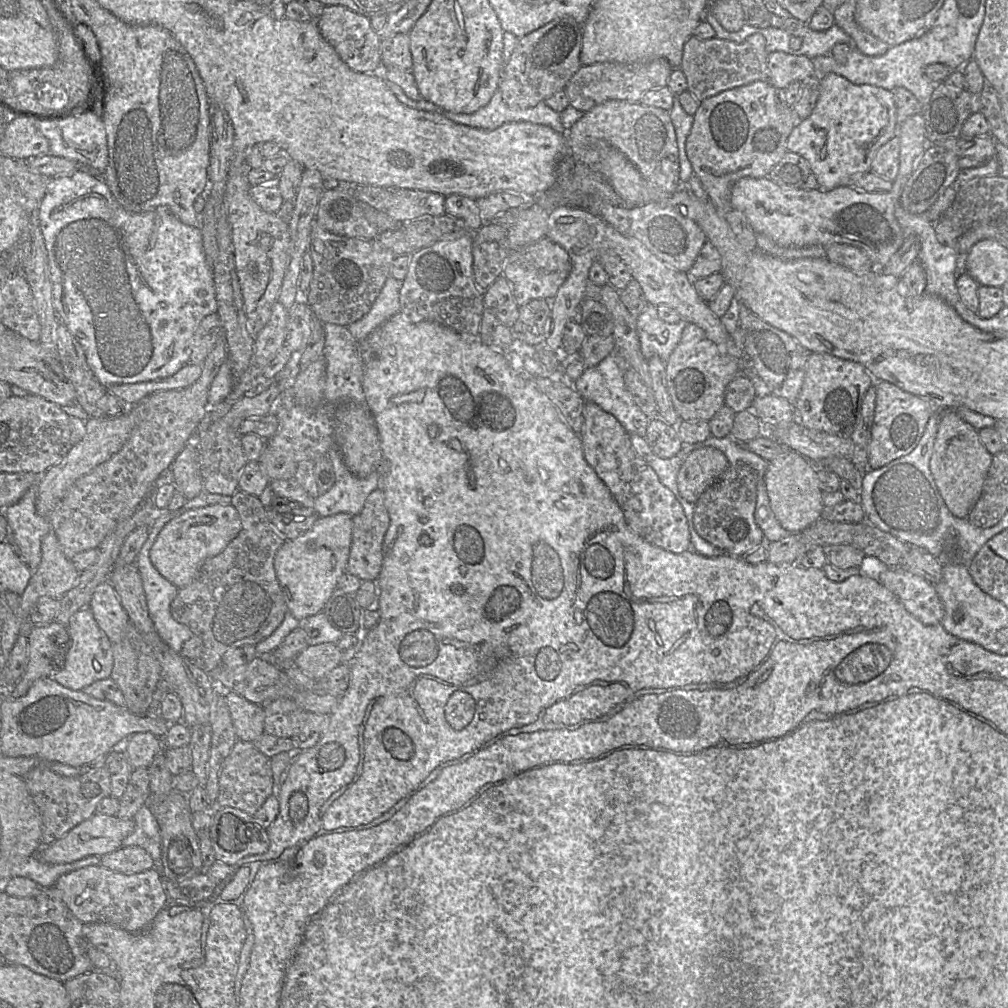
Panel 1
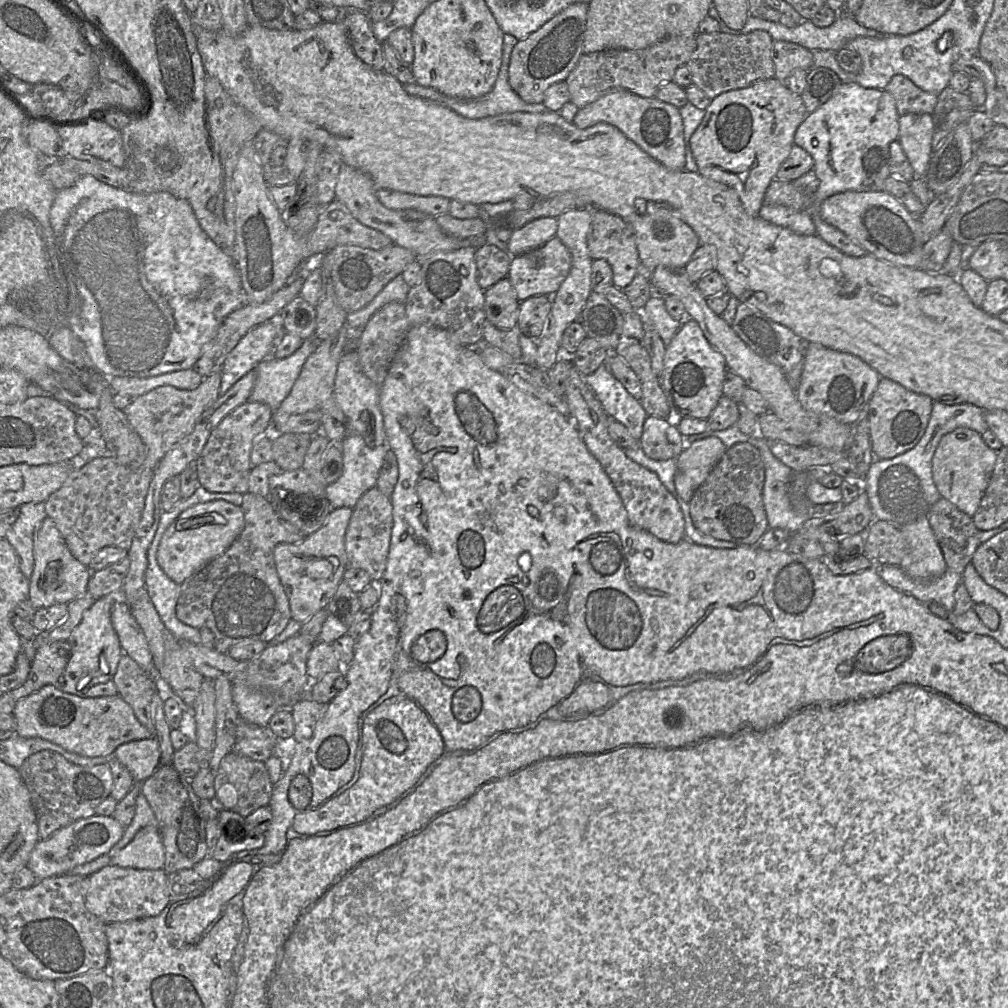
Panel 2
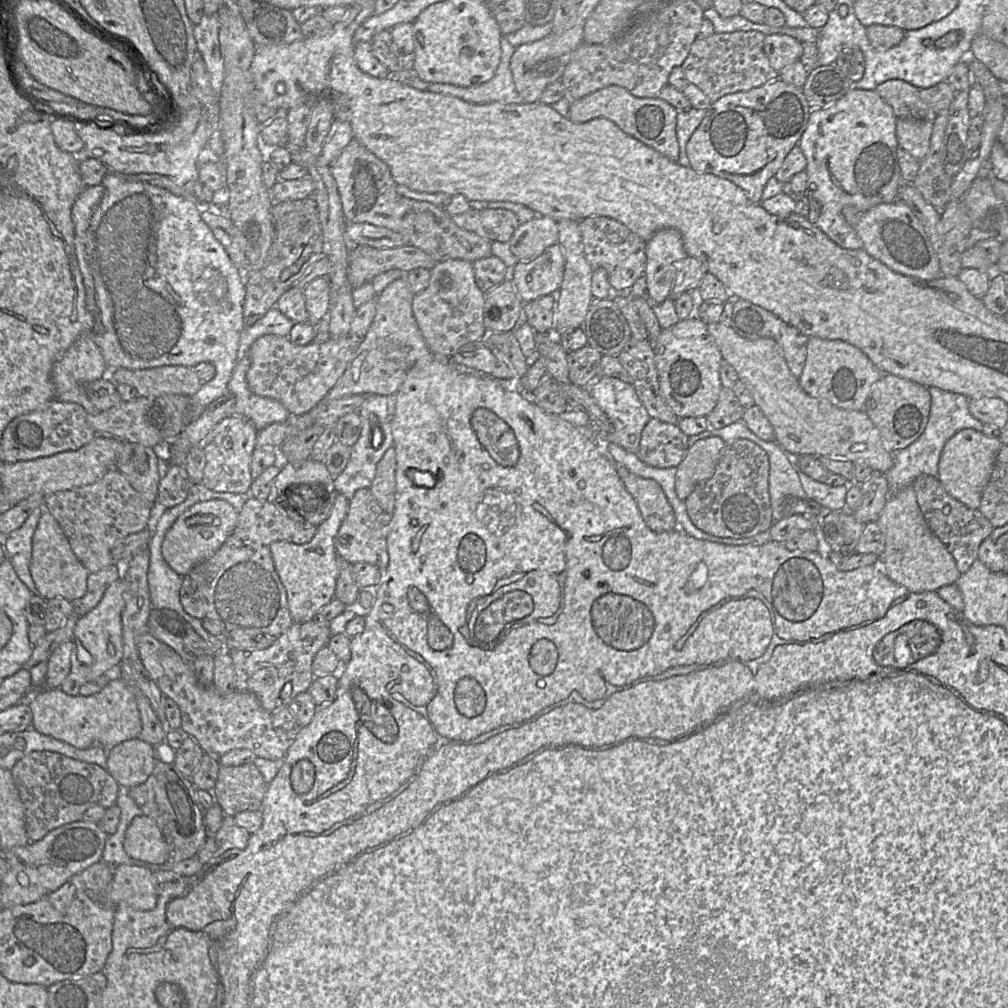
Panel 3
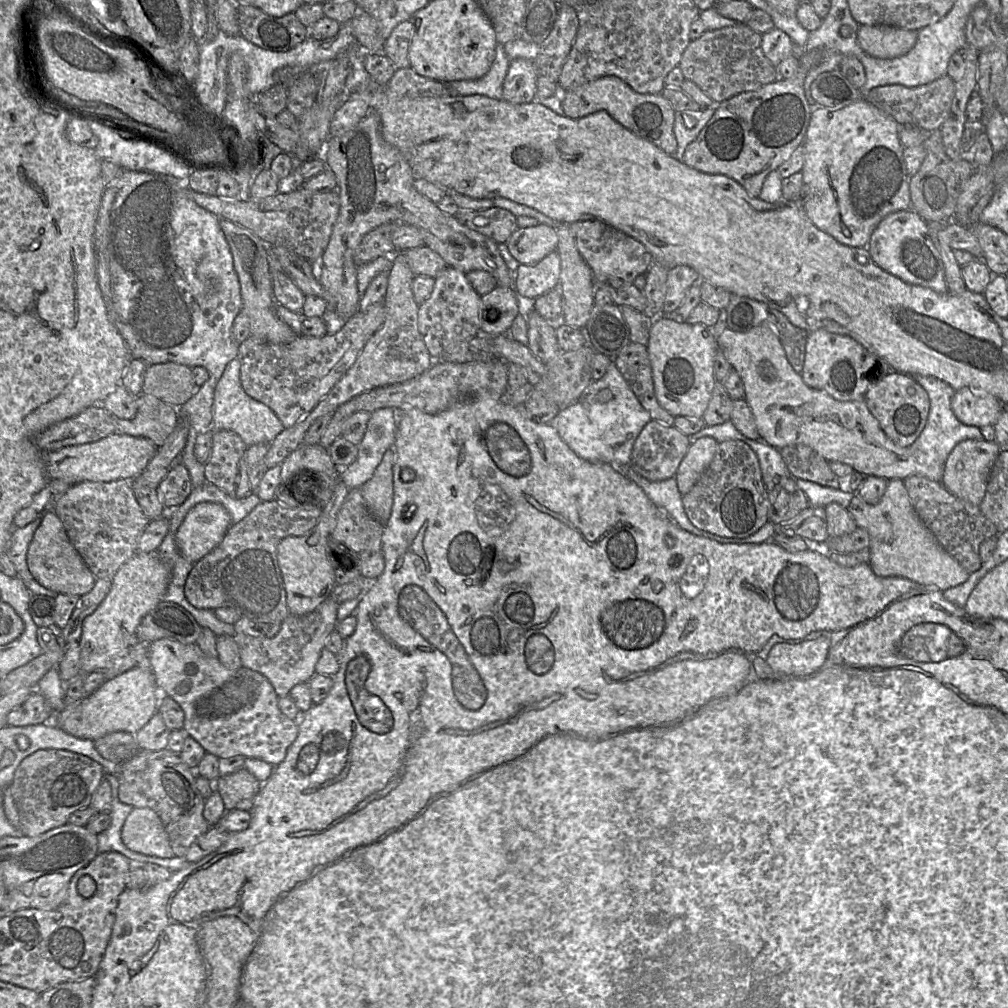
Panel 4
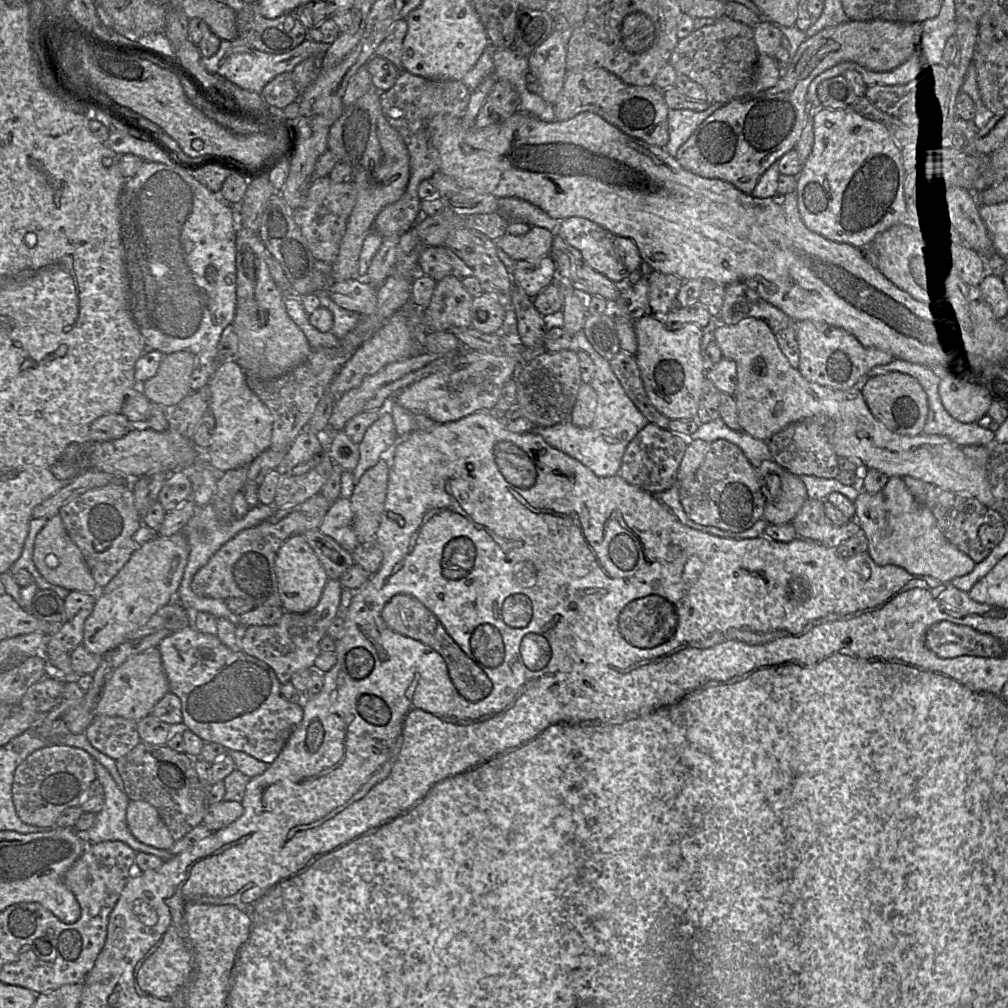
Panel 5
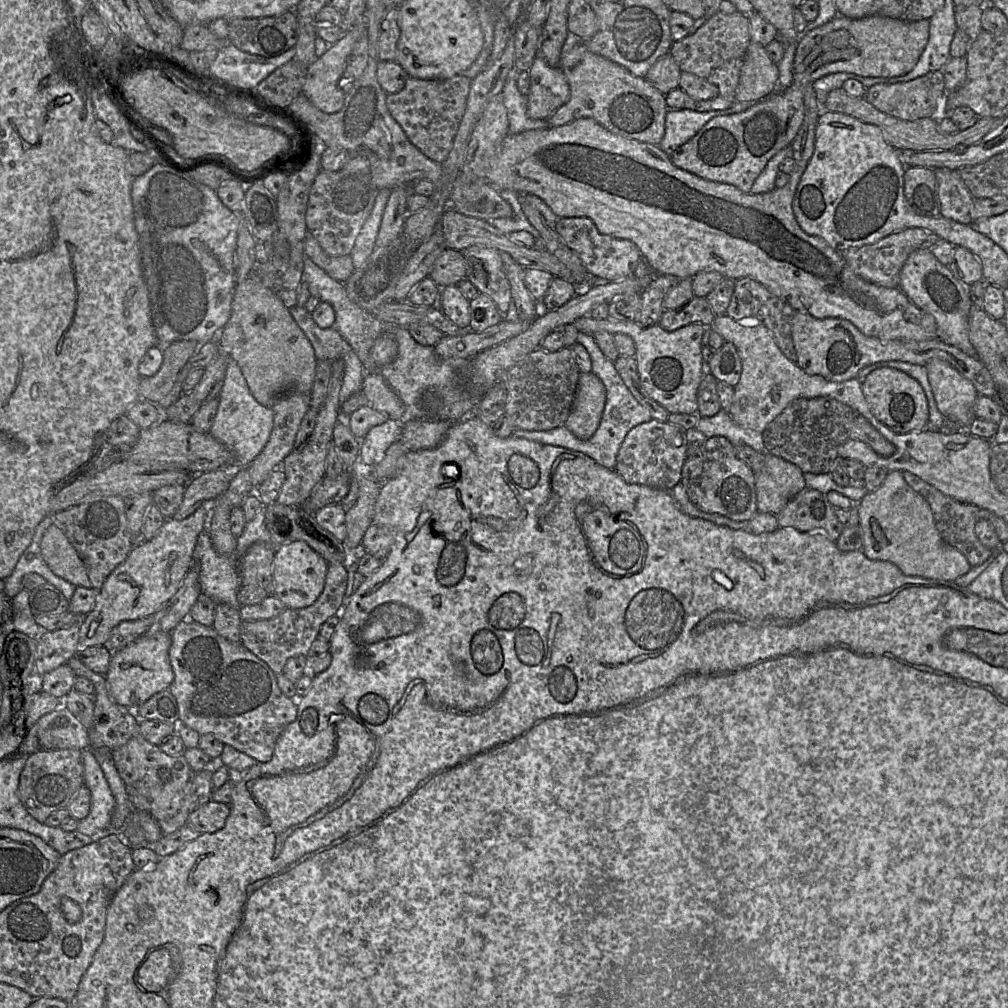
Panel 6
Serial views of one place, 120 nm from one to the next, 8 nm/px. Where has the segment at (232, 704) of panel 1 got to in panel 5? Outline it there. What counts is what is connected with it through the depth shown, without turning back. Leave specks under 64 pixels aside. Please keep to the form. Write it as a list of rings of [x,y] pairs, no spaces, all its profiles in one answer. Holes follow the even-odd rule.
[[[329,579],[323,589],[318,604],[310,611],[301,614],[284,612],[281,619],[272,626],[237,626],[235,634],[238,640],[239,650],[266,663],[274,671],[281,684],[287,683],[292,674],[298,670],[314,669],[314,662],[321,653],[319,643],[327,634],[328,627],[332,621],[340,614],[342,591],[343,588],[339,580]]]

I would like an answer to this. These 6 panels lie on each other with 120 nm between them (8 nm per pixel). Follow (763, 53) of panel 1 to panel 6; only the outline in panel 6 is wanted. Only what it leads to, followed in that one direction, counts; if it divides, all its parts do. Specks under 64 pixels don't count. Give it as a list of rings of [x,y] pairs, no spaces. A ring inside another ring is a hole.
[[[719,10],[694,33],[673,41],[669,53],[681,71],[706,79],[717,87],[719,96],[734,101],[740,70],[750,42],[748,15],[738,11],[726,14]]]

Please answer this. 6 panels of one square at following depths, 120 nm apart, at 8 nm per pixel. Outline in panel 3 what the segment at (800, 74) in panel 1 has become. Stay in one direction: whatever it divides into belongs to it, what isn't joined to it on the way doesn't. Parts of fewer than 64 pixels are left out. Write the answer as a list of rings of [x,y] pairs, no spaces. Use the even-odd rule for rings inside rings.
[[[765,35],[764,52],[771,67],[779,73],[785,67],[801,60],[803,55],[802,43],[788,35]]]

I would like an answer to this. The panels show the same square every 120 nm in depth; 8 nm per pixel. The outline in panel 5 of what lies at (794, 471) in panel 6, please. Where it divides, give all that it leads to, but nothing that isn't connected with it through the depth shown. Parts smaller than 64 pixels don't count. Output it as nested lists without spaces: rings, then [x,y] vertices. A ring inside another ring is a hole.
[[[784,470],[779,477],[781,493],[776,500],[766,502],[763,510],[762,519],[768,524],[773,523],[777,516],[787,516],[787,524],[790,523],[807,500],[806,488],[799,476]]]

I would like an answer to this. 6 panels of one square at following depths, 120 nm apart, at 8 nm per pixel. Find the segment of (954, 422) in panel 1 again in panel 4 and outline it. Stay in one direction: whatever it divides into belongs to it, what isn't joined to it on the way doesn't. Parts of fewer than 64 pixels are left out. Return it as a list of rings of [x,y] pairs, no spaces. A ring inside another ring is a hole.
[[[965,439],[958,442],[943,464],[941,484],[954,496],[973,505],[982,502],[993,463],[1001,450],[996,440]]]

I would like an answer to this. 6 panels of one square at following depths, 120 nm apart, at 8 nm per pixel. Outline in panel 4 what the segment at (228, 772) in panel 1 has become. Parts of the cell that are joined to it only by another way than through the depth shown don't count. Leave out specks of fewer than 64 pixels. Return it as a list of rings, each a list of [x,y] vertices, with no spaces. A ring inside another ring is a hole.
[[[245,767],[214,782],[215,790],[222,797],[226,811],[239,809],[250,811],[262,783]]]

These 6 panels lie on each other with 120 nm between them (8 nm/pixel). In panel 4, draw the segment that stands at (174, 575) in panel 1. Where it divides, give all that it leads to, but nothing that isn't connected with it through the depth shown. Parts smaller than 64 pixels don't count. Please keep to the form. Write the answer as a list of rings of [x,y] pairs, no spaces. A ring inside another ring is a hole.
[[[218,503],[194,506],[176,532],[176,545],[182,557],[195,564],[216,548],[231,527],[227,509]]]

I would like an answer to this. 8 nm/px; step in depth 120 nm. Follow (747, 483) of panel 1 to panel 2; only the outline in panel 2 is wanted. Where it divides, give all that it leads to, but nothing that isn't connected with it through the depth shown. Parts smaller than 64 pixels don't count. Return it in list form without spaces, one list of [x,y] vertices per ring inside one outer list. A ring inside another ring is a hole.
[[[749,442],[726,449],[690,502],[690,516],[696,529],[712,538],[756,546],[769,529],[763,505],[765,467],[759,450]]]

